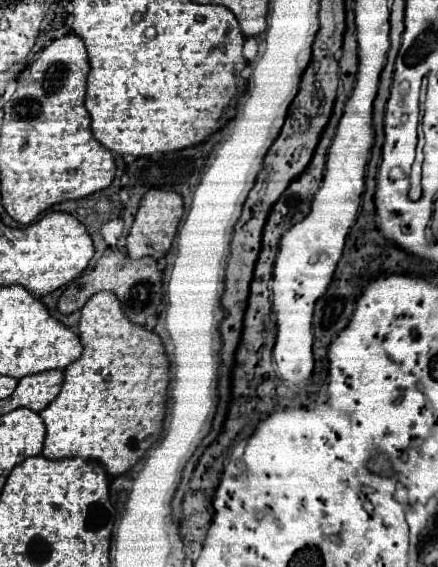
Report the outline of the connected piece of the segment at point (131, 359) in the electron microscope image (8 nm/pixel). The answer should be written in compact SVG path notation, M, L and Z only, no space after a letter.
M102 291L92 295L82 307L80 317L80 343L82 355L64 369L64 383L58 397L40 413L46 423L46 439L42 455L46 459L82 457L86 461L98 461L104 465L110 477L126 473L136 465L146 449L150 449L160 433L166 411L166 387L168 387L168 359L164 345L154 331L134 325L120 311L120 303L114 293Z

